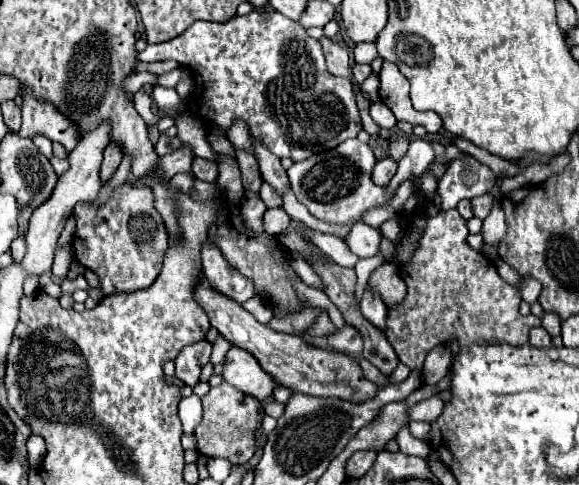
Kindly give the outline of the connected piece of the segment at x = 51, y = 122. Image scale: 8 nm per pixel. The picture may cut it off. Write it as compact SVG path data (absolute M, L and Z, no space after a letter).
M23 91L23 106L21 108L22 124L19 136L33 138L37 134L51 136L53 142L59 142L71 152L71 148L77 146L79 136L75 136L75 128L67 124L65 116L59 116L51 104L37 104L37 100L31 96L31 92Z

